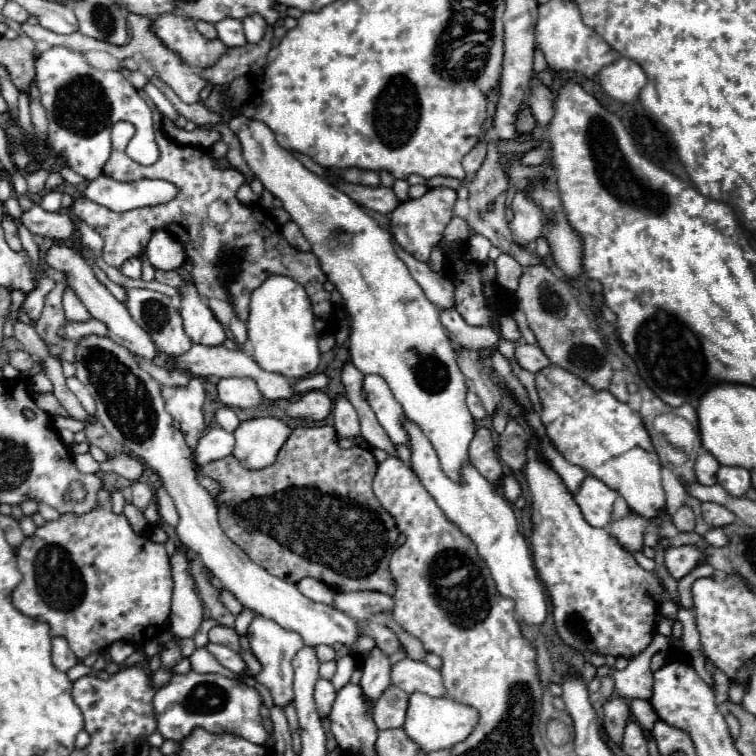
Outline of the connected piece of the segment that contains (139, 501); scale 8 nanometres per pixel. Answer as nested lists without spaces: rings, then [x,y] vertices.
[[[143,481],[133,483],[133,503],[135,503],[135,507],[139,507],[143,511],[153,497],[155,497],[153,489],[147,483],[143,483]]]

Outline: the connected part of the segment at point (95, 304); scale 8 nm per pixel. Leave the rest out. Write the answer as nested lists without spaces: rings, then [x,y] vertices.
[[[57,243],[57,245],[53,245],[53,247],[47,249],[45,261],[47,261],[49,267],[53,267],[53,269],[57,269],[57,271],[61,271],[61,273],[65,275],[67,283],[69,283],[71,289],[79,295],[79,299],[85,303],[85,307],[89,309],[89,313],[93,315],[93,319],[99,319],[99,321],[107,323],[107,327],[109,327],[109,337],[111,337],[115,343],[127,347],[129,351],[133,351],[135,355],[139,355],[139,357],[143,357],[143,359],[147,359],[147,361],[155,357],[155,345],[153,345],[151,337],[131,319],[127,307],[125,307],[121,301],[117,301],[117,299],[95,279],[91,267],[85,263],[85,259],[83,259],[75,249],[71,249],[71,247],[63,245],[63,243]]]

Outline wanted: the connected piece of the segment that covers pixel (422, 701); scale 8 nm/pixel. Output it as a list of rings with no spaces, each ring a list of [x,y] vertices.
[[[415,691],[409,695],[409,707],[407,707],[403,729],[425,753],[431,753],[431,751],[453,747],[455,743],[463,741],[473,731],[475,723],[477,723],[477,711],[473,707],[461,705],[447,697],[429,697]]]

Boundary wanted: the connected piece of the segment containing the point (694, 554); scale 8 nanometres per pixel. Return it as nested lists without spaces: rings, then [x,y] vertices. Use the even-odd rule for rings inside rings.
[[[685,545],[685,547],[669,547],[665,551],[665,567],[669,571],[669,575],[673,579],[681,579],[685,577],[699,561],[703,561],[705,555],[703,551],[699,551],[693,545]]]

